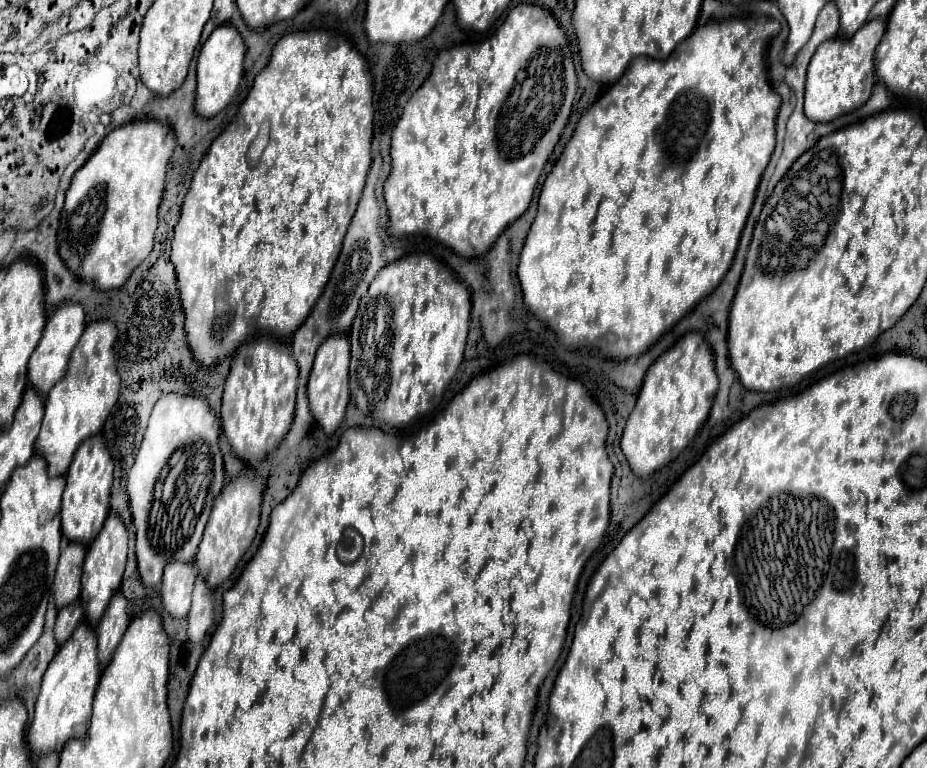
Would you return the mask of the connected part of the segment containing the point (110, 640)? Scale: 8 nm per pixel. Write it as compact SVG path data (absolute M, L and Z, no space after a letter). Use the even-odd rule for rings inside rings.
M117 592L111 600L111 604L107 606L99 626L97 626L97 640L99 640L99 664L105 668L111 658L115 648L119 646L123 634L127 632L129 626L129 614L127 614L127 602L125 596L121 592Z

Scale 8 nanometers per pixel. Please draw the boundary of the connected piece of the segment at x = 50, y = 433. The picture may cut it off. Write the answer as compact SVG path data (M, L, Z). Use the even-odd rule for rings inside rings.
M99 320L89 324L77 342L77 348L73 352L73 366L69 374L53 386L53 390L45 400L45 418L43 418L41 432L35 440L35 452L45 458L51 476L63 476L69 470L71 458L79 448L79 444L85 438L101 432L111 408L119 398L121 378L117 374L115 354L113 354L115 330L117 328L111 320ZM77 360L83 360L83 374L85 374L83 378L75 378L79 370Z

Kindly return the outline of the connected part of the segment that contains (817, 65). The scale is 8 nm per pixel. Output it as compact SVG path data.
M877 18L867 22L859 34L853 38L833 38L823 42L811 58L807 70L807 88L805 88L805 114L813 122L831 122L837 116L843 116L851 110L861 108L873 90L875 68L873 54L885 34L885 20Z

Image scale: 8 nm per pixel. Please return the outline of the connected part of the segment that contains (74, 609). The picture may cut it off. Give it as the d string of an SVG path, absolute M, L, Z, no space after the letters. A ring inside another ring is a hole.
M73 602L65 608L59 610L59 616L57 616L57 624L55 624L55 638L59 644L63 644L75 630L75 626L79 626L83 622L83 608L81 608L81 602Z

